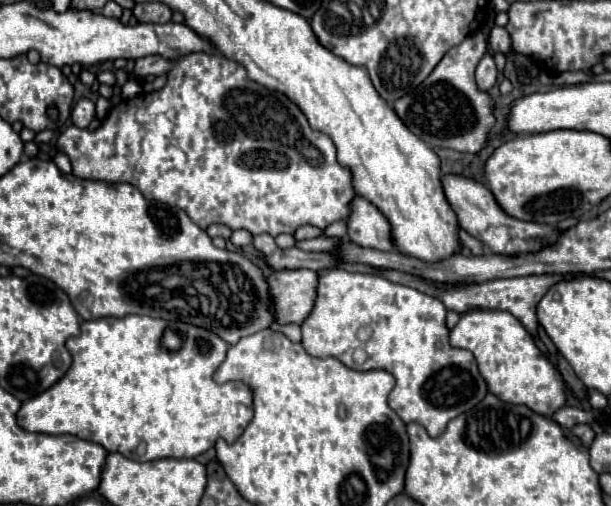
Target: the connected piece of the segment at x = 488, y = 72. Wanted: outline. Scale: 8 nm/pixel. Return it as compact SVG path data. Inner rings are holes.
M485 54L475 70L475 80L477 80L477 86L479 90L487 92L489 88L495 86L497 82L497 68L495 68L495 60L493 60L493 54Z

